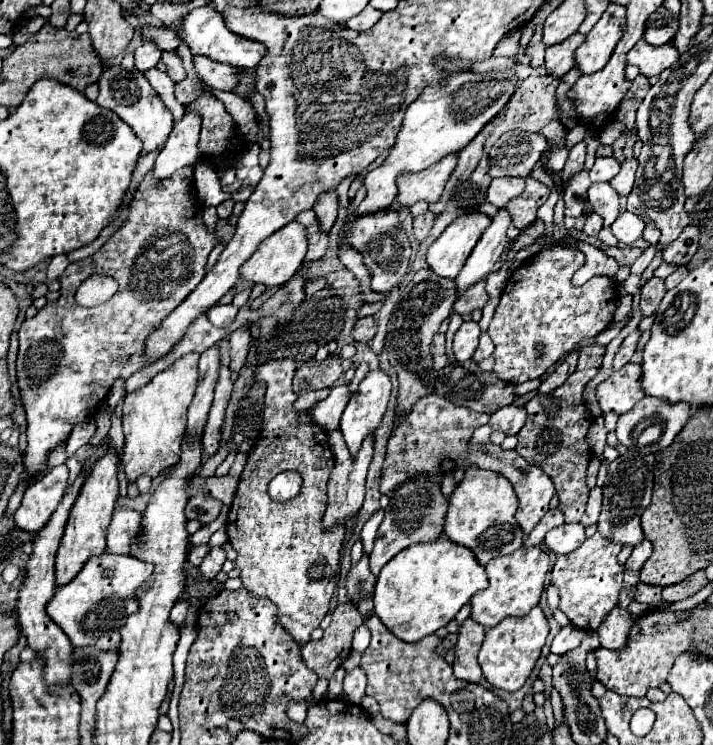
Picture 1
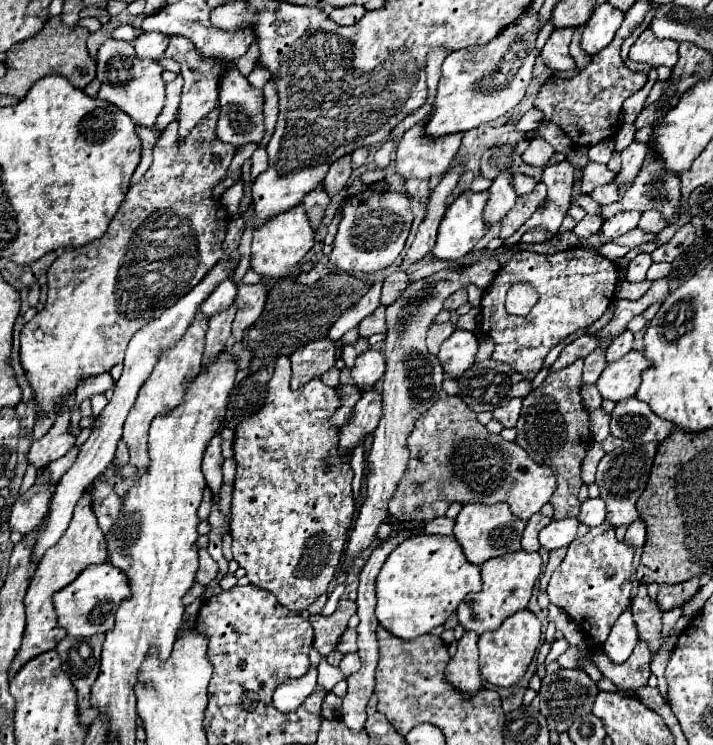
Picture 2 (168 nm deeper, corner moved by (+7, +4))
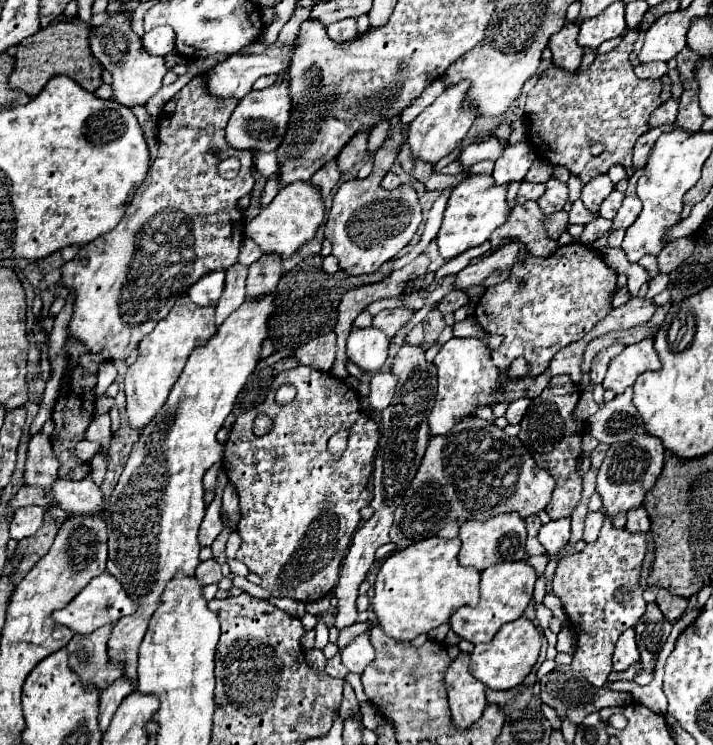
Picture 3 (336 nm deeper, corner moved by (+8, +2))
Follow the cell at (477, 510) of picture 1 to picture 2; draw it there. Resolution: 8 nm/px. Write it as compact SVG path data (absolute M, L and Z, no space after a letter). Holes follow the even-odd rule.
M474 503L474 505L462 505L462 511L454 525L454 537L460 541L468 561L474 565L482 565L492 557L518 551L524 527L526 527L526 521L516 519L516 515L512 515L506 503L498 503L490 507Z

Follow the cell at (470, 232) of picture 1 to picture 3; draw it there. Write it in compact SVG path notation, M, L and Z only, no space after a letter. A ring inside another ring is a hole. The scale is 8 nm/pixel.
M469 175L465 181L461 181L447 201L447 209L443 215L441 229L437 233L437 245L443 259L453 259L461 255L463 251L481 245L489 239L489 235L501 227L509 217L509 207L505 201L507 187L495 187L493 177L489 175Z

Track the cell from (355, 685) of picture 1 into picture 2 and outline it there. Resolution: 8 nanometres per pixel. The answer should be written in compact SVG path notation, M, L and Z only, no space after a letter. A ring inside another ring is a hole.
M348 653L348 655L344 655L344 659L342 659L342 663L340 663L340 671L346 675L346 677L350 677L352 673L356 673L360 669L360 655L358 653Z

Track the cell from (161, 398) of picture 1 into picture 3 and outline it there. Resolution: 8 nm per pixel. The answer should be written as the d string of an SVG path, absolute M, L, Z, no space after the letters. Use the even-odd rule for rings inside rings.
M179 297L175 309L171 309L171 313L163 321L159 321L159 325L139 343L139 357L127 369L125 375L125 395L127 395L125 415L131 429L141 431L143 427L147 427L147 423L163 407L167 393L171 391L171 385L183 371L183 365L187 363L191 351L203 347L215 335L217 331L215 325L199 325L199 319L215 319L215 309L199 307L189 297Z

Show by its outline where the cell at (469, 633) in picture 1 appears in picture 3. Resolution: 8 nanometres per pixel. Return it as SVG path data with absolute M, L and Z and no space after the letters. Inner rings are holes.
M459 653L445 673L445 689L453 723L459 729L473 725L487 707L485 685L469 673L469 653Z

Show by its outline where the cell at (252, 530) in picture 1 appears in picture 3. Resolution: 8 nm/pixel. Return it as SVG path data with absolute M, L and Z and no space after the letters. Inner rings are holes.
M295 367L279 373L265 403L239 415L231 429L231 435L225 443L223 467L229 481L237 489L241 507L237 531L243 543L235 559L245 563L249 571L261 577L261 587L267 589L271 597L289 597L309 603L325 597L337 583L343 557L351 545L351 537L361 523L359 511L371 503L371 491L367 489L367 483L373 473L373 457L379 441L379 429L375 421L361 413L357 399L357 391L343 385L343 381L337 377L319 373L317 369ZM289 383L297 389L297 397L289 405L277 405L275 391ZM257 413L265 413L273 419L273 427L263 437L253 433L253 419ZM341 429L349 429L349 445L345 455L335 459L327 453L327 441Z

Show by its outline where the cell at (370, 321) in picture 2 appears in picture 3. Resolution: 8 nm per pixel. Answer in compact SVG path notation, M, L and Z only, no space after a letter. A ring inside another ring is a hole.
M383 309L373 317L373 327L381 329L387 337L393 337L413 315L413 309Z

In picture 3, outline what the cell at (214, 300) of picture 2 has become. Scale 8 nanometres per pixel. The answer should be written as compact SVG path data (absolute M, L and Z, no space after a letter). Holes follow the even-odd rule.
M219 271L219 273L211 273L211 277L203 277L203 281L197 281L189 289L189 297L193 303L201 307L209 307L209 305L215 307L223 289L225 289L225 271Z

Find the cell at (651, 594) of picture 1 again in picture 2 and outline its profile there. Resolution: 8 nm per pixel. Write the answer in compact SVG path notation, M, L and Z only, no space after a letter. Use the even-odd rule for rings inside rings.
M644 583L638 587L638 593L632 601L632 613L634 613L634 621L638 625L638 639L648 645L648 649L654 657L654 653L658 651L658 645L660 645L662 611L656 605L656 601L652 601L648 597Z

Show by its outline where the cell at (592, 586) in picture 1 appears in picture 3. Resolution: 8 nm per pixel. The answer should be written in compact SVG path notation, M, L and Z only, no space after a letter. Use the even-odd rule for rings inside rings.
M605 519L595 543L585 545L583 551L567 555L567 557L559 559L559 563L557 563L557 573L553 579L553 593L561 599L563 609L569 617L569 623L577 635L577 651L573 653L571 667L575 671L579 671L595 687L605 685L607 675L613 671L611 655L613 655L617 637L625 629L635 627L645 611L647 603L643 599L643 589L639 587L639 571L641 571L641 563L643 563L645 549L647 549L645 541L647 541L645 535L633 535L633 533L627 533L625 529L613 529L611 521Z

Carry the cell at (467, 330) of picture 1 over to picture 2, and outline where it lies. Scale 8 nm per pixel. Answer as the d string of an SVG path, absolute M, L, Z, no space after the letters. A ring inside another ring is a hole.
M454 331L442 345L438 359L444 367L444 375L448 379L458 379L460 373L468 371L476 359L478 339L470 331Z

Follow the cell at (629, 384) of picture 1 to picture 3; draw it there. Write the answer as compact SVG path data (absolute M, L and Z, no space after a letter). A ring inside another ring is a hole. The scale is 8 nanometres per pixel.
M643 339L631 347L625 347L611 363L603 379L603 387L615 393L623 393L627 387L633 387L635 379L649 369L659 369L661 361L653 349L653 339Z

